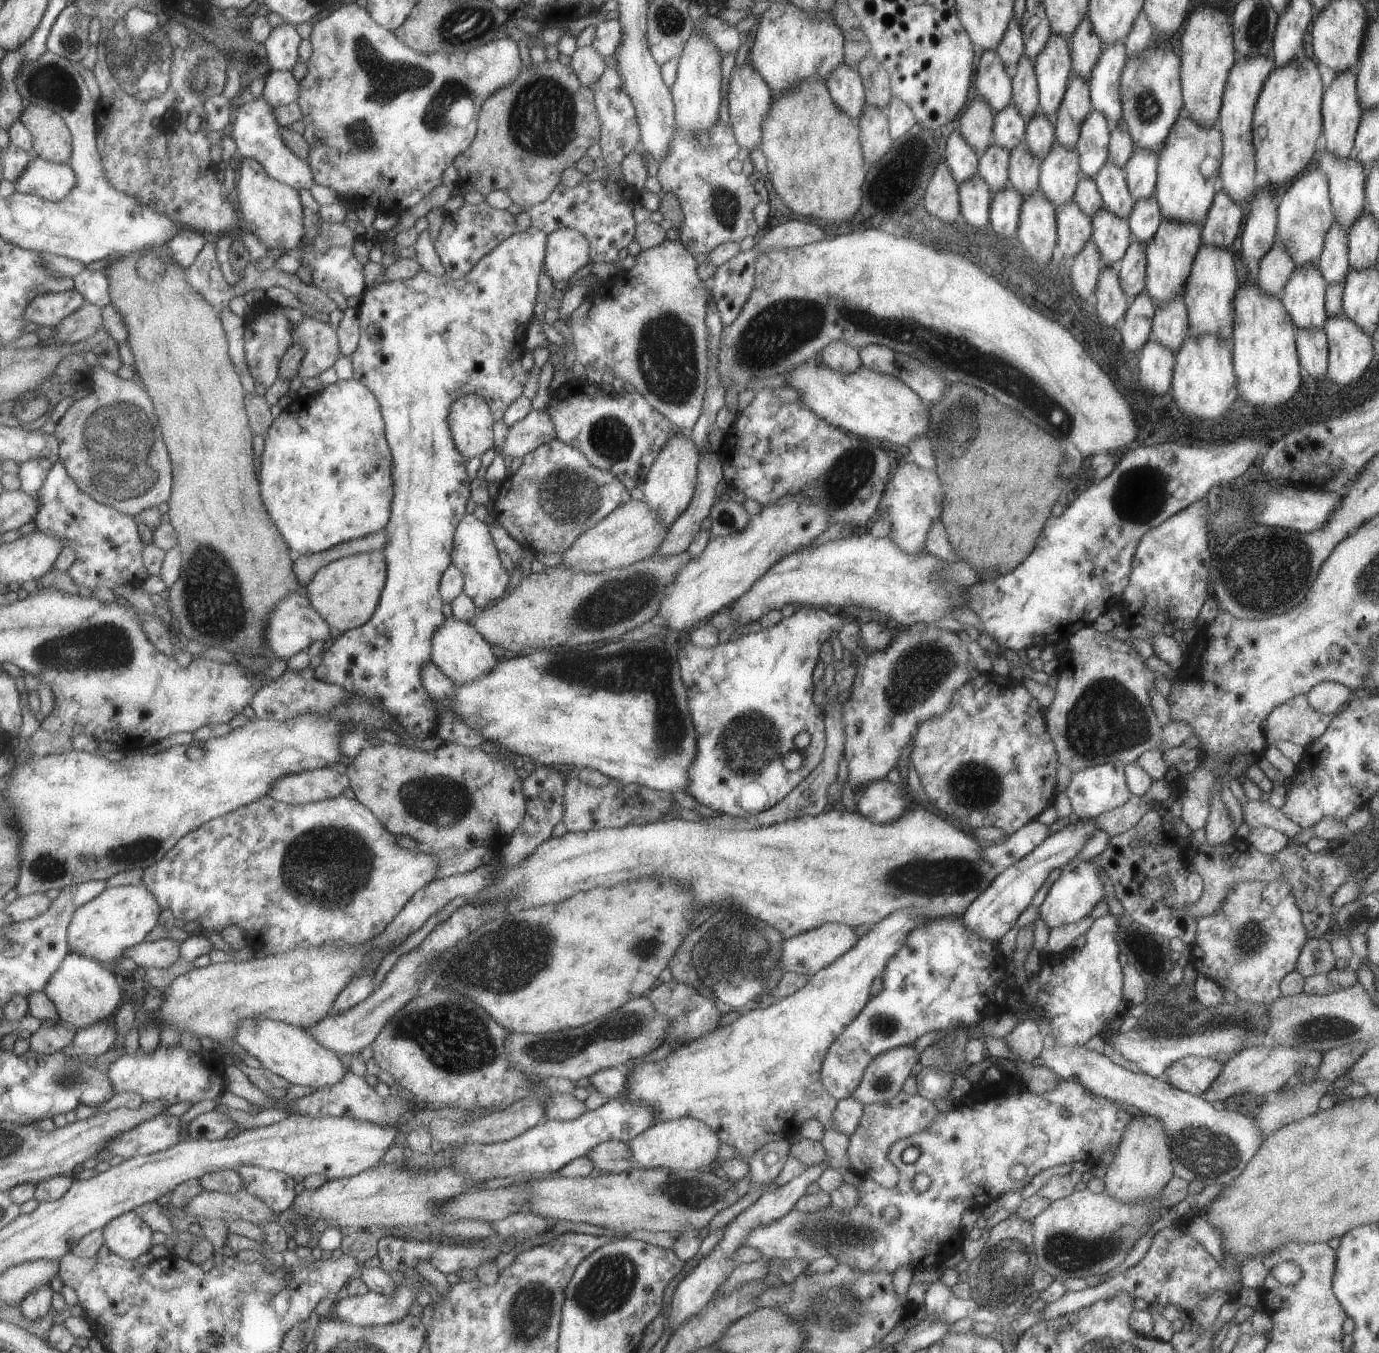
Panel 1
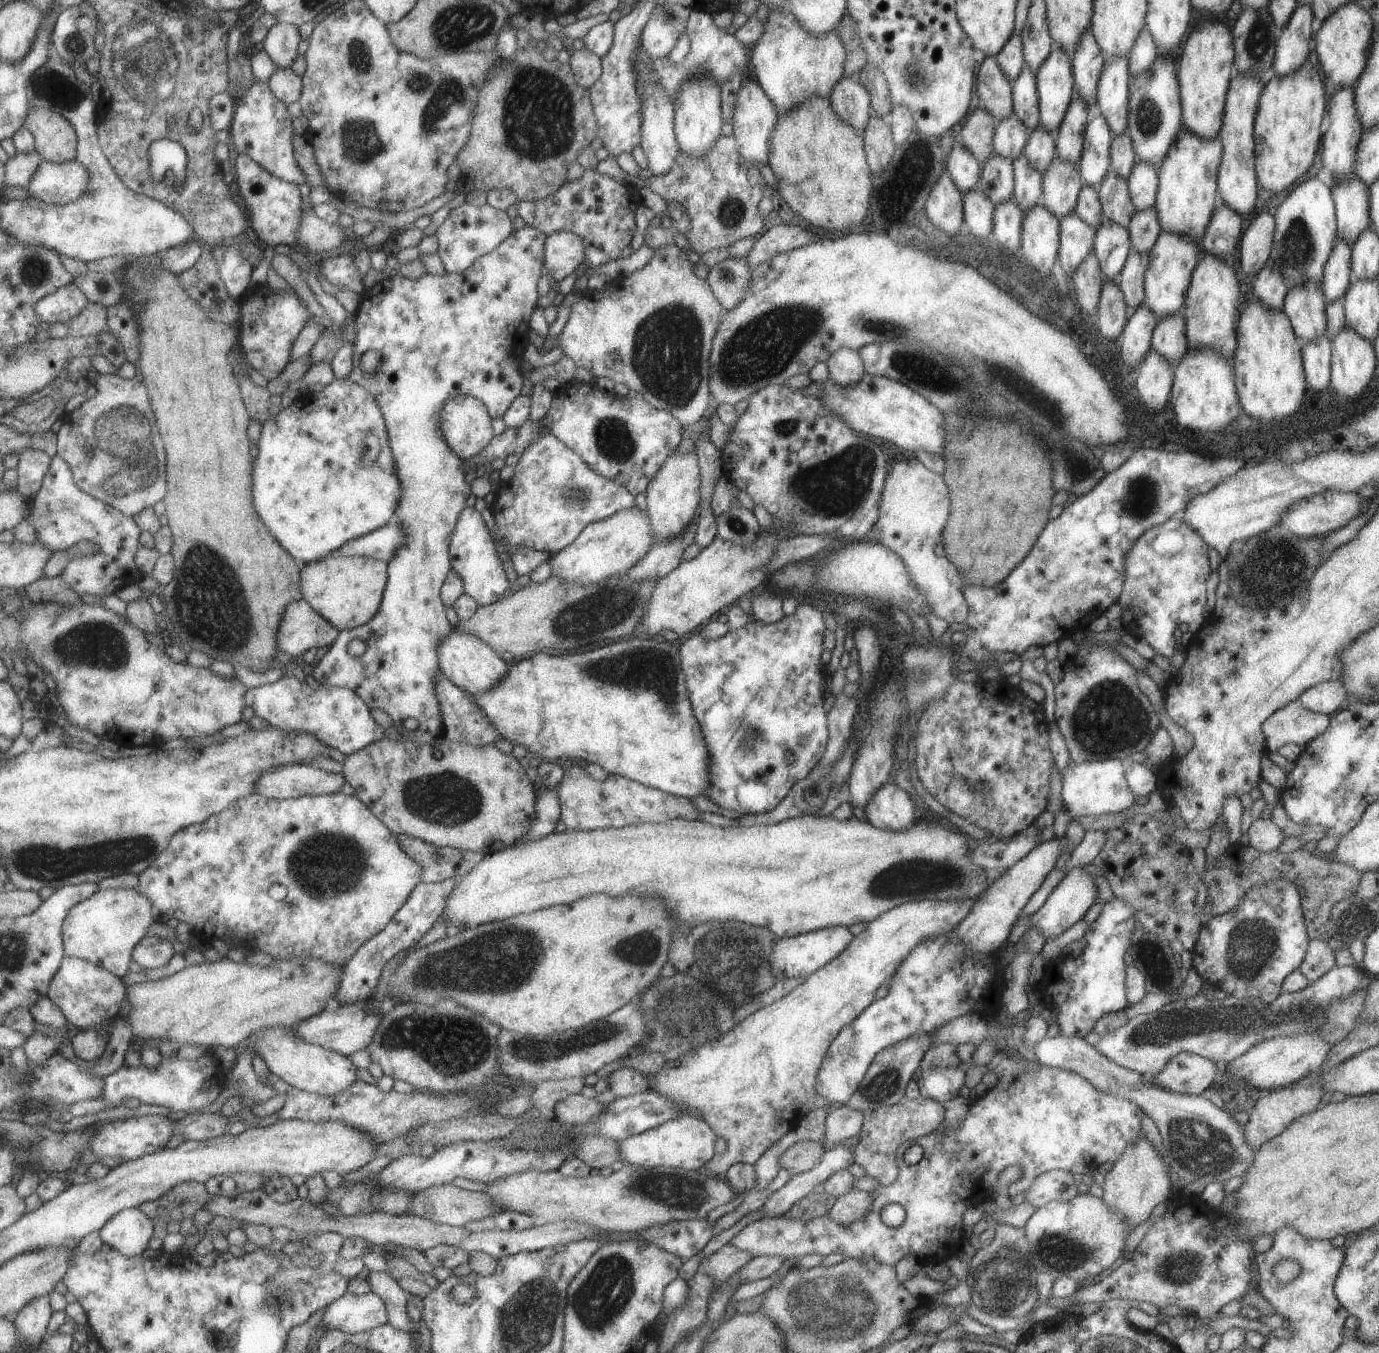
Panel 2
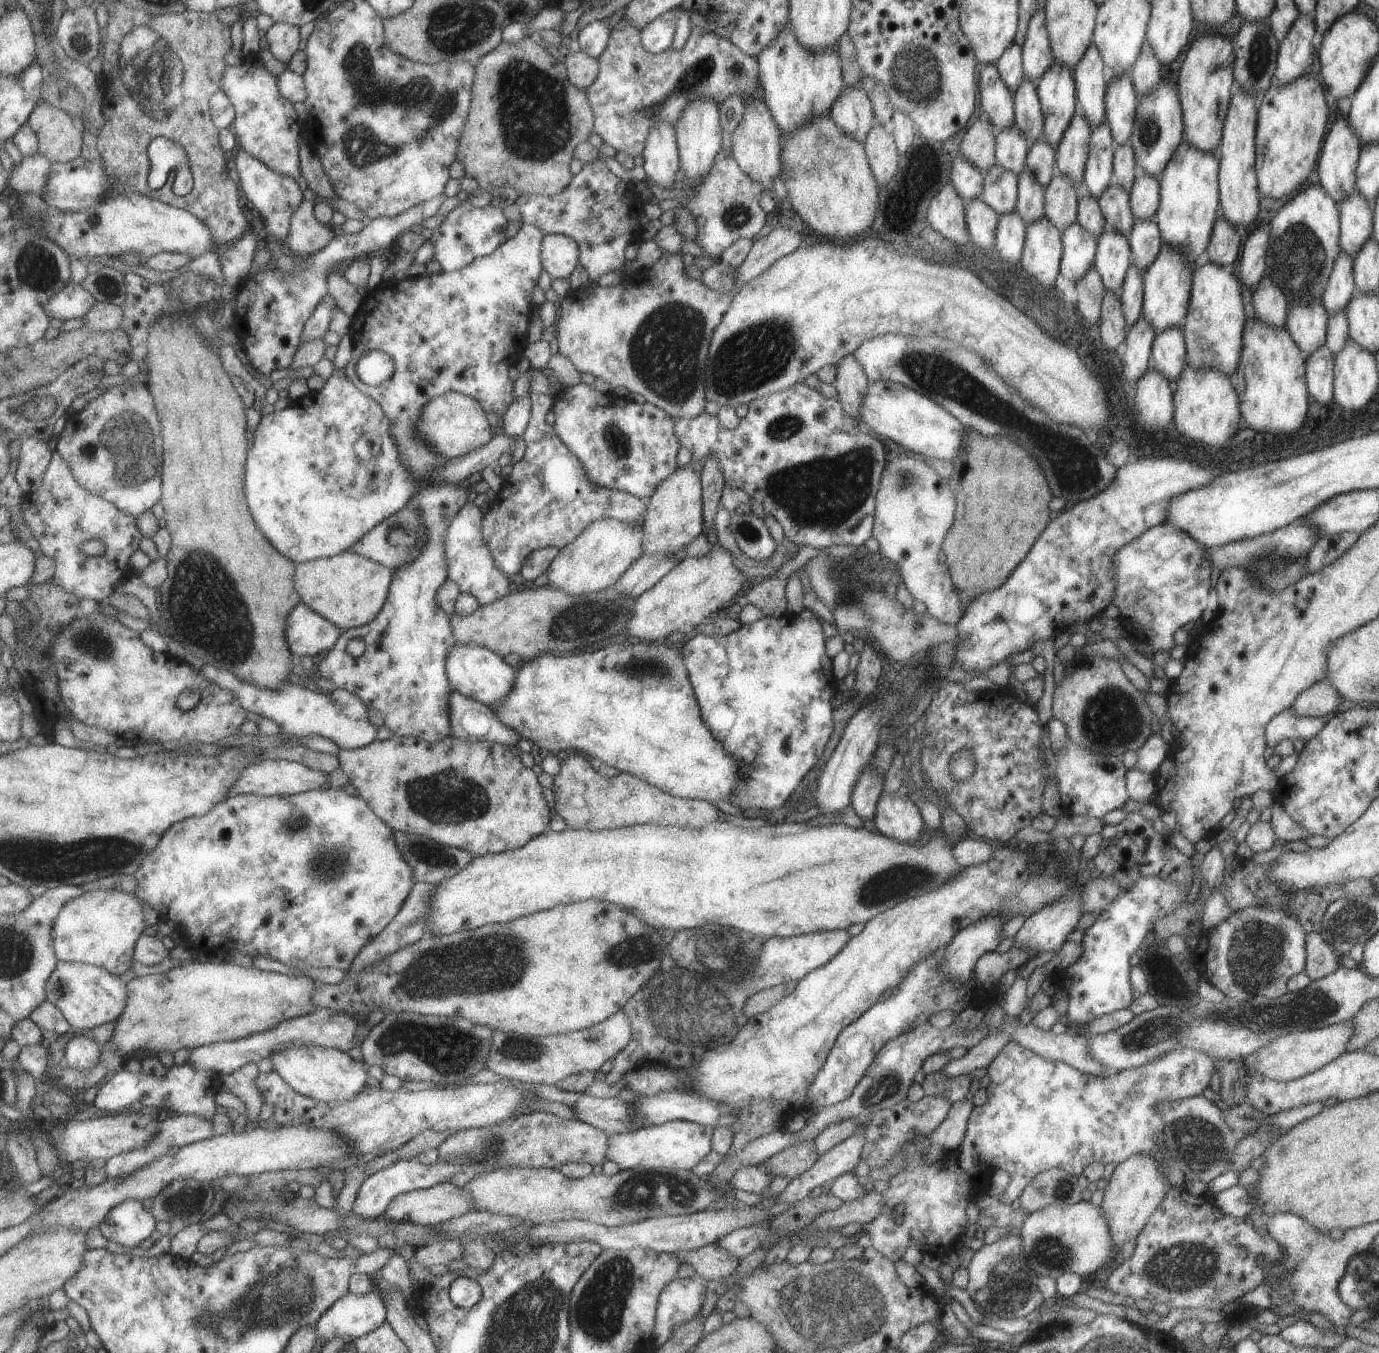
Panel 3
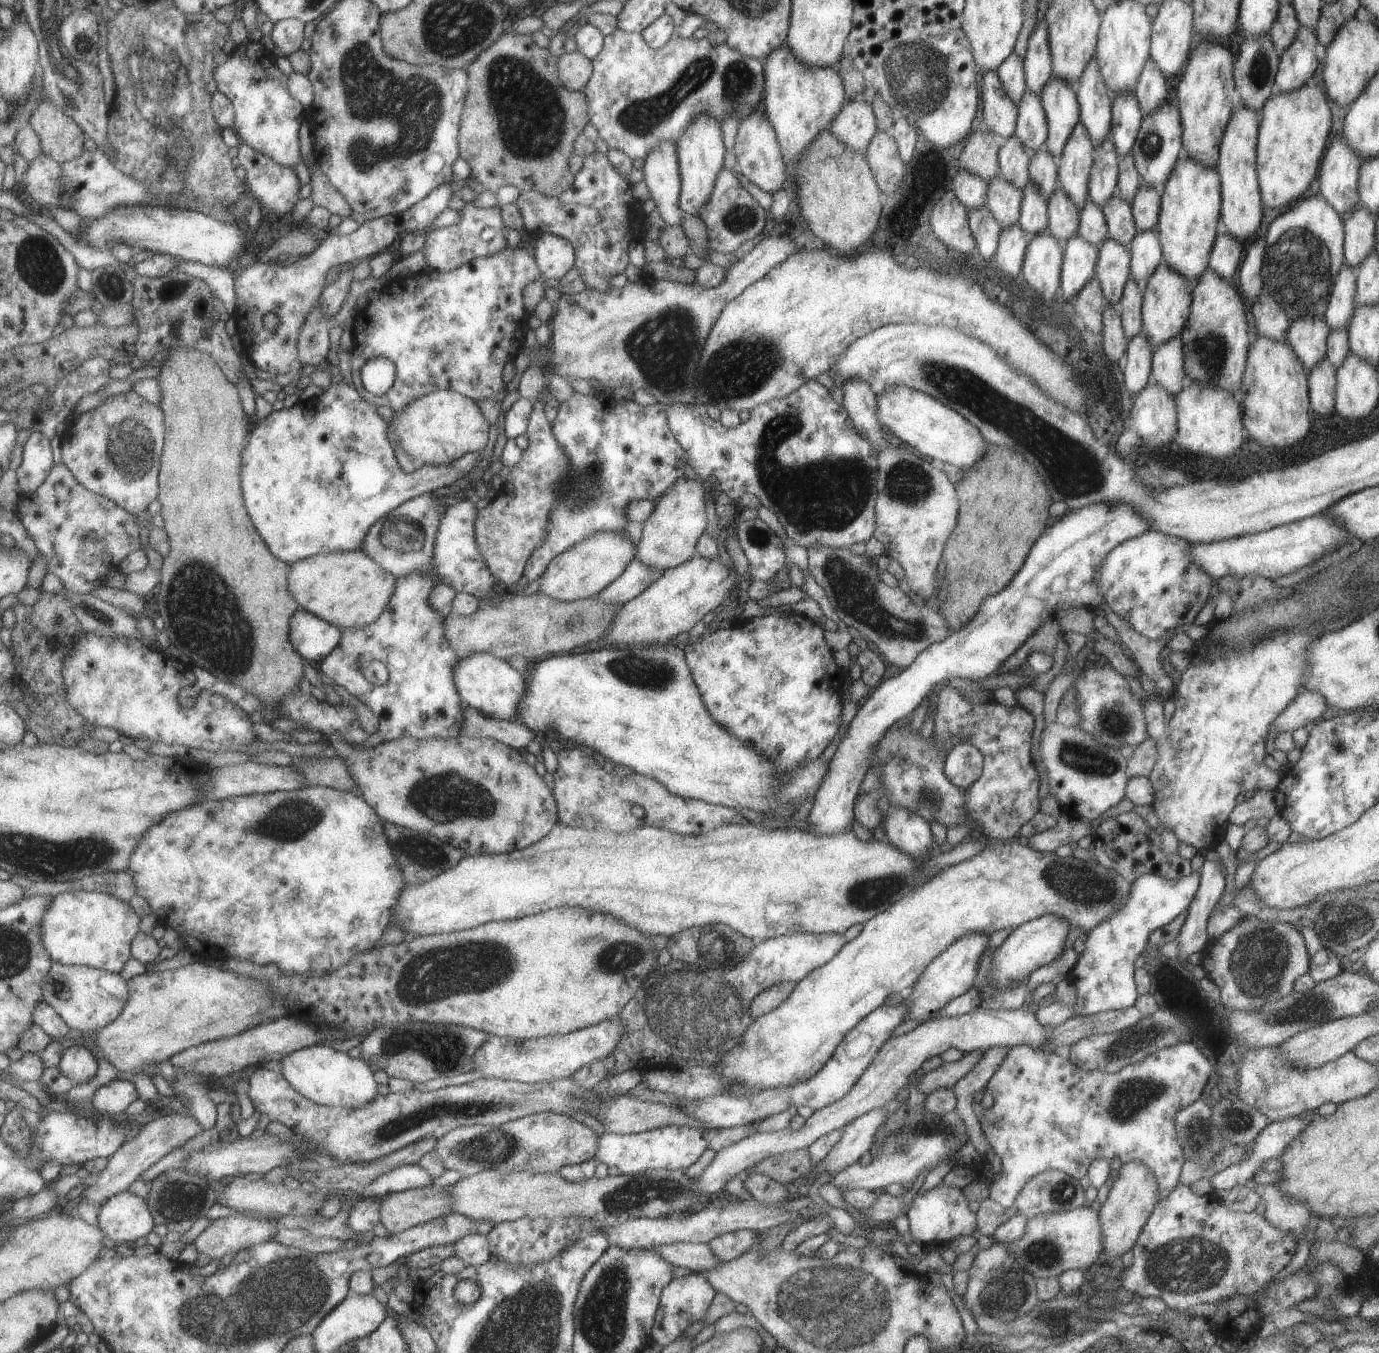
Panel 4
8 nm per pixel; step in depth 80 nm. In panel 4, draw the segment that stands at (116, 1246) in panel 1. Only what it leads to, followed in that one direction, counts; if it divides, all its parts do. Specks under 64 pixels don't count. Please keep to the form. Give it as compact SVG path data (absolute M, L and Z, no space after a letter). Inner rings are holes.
M123 1191L99 1207L97 1219L104 1234L117 1243L135 1242L151 1234L156 1218L146 1199Z

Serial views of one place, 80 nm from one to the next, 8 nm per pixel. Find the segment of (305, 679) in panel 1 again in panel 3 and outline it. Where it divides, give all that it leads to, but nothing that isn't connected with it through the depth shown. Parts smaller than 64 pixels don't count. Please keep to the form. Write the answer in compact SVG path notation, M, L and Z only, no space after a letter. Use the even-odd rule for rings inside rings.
M205 664L201 669L203 674L213 682L234 692L247 711L257 713L261 717L267 717L275 722L281 728L281 733L322 736L329 738L340 749L345 750L360 749L377 741L379 730L369 720L369 706L347 689L336 687L329 694L309 690L305 686L293 683L285 683L276 689L261 688L246 683L231 670L225 670L225 668L221 670L215 665Z

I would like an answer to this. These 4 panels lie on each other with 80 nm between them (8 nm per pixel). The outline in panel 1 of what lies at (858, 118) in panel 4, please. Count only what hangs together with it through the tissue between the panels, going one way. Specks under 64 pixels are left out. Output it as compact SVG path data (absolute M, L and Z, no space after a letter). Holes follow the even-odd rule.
M841 62L824 83L838 109L857 121L865 104L864 86L856 69Z

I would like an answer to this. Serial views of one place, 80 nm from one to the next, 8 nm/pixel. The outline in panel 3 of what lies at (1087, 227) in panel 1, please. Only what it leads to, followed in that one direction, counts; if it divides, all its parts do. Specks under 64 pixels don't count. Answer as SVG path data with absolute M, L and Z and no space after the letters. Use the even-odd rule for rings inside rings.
M1077 220L1061 231L1060 237L1062 247L1059 276L1075 282L1092 265L1096 253L1096 238Z

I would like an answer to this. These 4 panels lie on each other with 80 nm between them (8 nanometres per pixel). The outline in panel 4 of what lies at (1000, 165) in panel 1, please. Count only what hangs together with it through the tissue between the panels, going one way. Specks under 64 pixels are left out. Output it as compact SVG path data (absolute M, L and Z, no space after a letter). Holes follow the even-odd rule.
M1000 174L991 177L986 185L984 204L994 216L994 219L1002 228L1017 223L1022 190L1007 182Z

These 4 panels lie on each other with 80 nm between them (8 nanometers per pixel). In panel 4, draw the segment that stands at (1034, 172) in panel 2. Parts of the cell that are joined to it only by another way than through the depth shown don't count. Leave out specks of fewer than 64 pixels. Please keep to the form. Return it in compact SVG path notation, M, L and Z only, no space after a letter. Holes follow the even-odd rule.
M1029 180L1025 183L1021 191L1021 202L1019 207L1018 225L1030 236L1040 233L1040 230L1045 229L1047 231L1047 211L1046 200L1044 196L1041 196L1039 189L1033 184L1033 181Z

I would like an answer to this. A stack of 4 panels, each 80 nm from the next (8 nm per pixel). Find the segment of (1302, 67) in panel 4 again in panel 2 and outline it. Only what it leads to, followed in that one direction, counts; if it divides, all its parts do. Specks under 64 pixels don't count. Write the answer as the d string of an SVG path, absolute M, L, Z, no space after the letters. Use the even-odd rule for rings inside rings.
M1298 3L1288 21L1278 30L1272 62L1275 76L1289 74L1307 60L1313 16L1311 6Z

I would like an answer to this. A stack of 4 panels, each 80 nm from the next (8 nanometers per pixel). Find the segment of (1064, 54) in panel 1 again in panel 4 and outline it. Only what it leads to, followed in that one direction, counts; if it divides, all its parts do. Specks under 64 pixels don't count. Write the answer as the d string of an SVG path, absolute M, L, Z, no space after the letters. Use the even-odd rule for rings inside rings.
M1052 74L1038 95L1048 130L1043 148L1056 160L1079 120L1076 94L1071 84Z

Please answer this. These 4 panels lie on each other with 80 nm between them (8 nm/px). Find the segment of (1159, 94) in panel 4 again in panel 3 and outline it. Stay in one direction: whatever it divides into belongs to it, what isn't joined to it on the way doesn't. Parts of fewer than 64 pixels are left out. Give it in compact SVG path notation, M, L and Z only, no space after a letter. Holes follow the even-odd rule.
M1145 40L1142 42L1139 54L1129 70L1129 77L1137 99L1145 93L1150 93L1160 81L1159 70L1161 63L1155 58L1151 45Z

